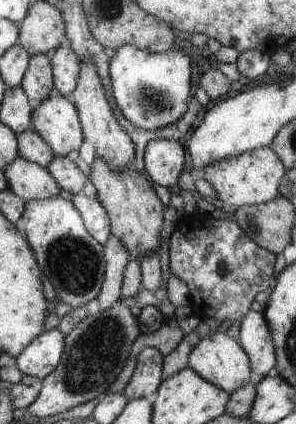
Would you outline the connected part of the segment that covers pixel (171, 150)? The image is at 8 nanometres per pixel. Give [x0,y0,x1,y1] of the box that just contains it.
[145,139,188,189]

